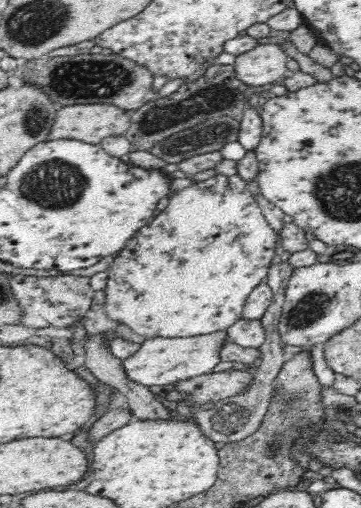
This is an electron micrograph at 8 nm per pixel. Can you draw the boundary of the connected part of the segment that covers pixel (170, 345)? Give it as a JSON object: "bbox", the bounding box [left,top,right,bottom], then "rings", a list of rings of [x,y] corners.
{"bbox":[123,332,226,388],"rings":[[[226,332],[194,337],[149,337],[139,350],[123,359],[123,370],[132,383],[150,388],[153,385],[175,384],[179,380],[209,373],[223,366],[220,362],[221,344]]]}

